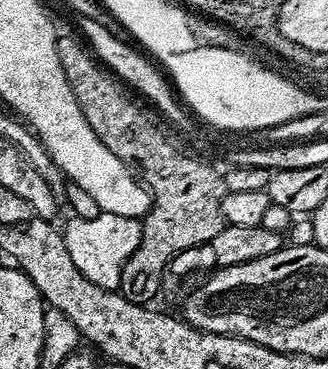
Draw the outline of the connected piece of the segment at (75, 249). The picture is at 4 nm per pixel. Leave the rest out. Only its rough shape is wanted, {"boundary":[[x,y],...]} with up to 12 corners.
{"boundary":[[69,217],[67,253],[87,281],[118,290],[142,220]]}

